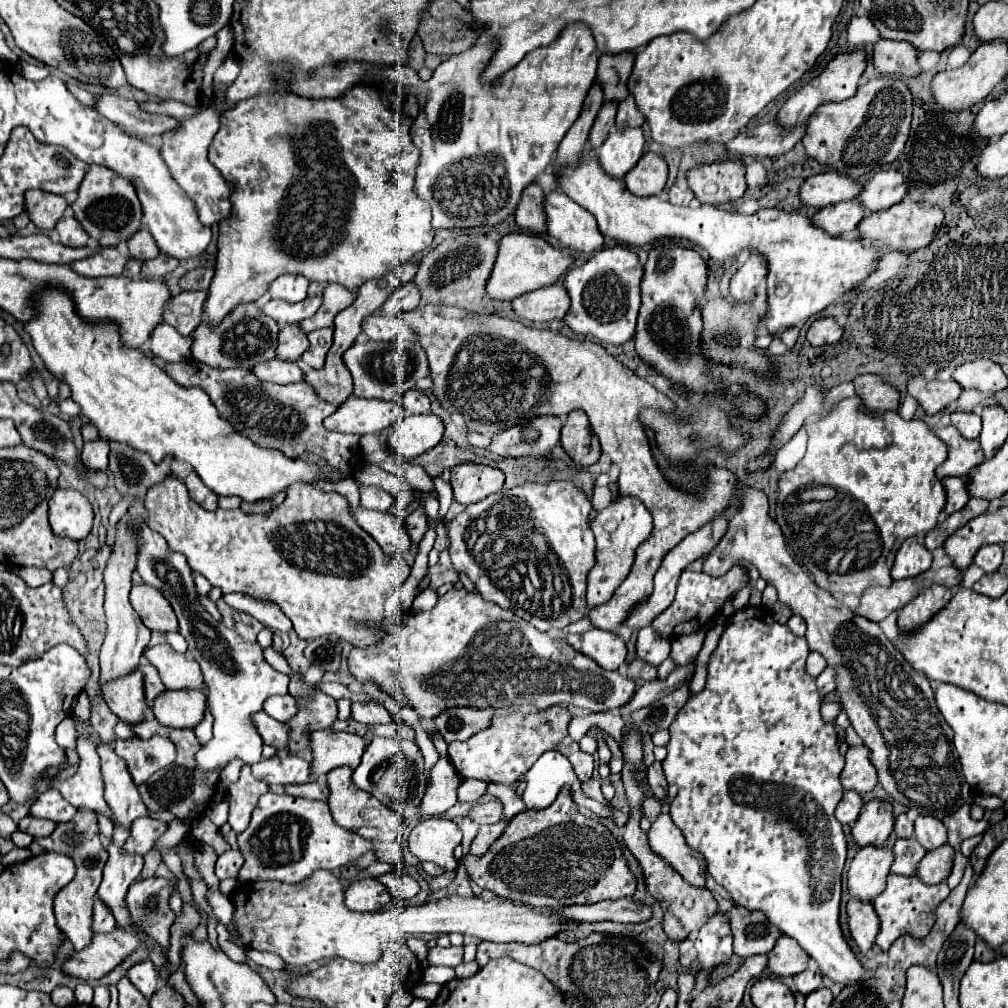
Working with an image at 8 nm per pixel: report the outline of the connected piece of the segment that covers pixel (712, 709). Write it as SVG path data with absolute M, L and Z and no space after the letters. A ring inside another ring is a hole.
M744 608L738 610L730 616L724 634L718 640L716 650L710 656L708 664L708 680L702 692L690 694L688 702L680 708L680 714L676 716L676 722L672 722L670 728L670 742L666 746L668 756L664 758L664 774L668 784L678 786L676 798L670 802L670 816L674 824L682 830L688 846L692 846L696 852L700 852L706 862L708 862L708 874L720 884L734 900L736 906L744 906L752 912L762 912L768 922L772 922L782 934L794 938L802 950L816 960L820 966L820 972L834 982L846 986L846 984L860 984L864 966L856 960L852 954L848 942L844 940L838 924L838 906L840 906L840 878L842 878L842 868L846 860L846 836L842 832L840 822L834 818L836 804L842 798L842 786L838 782L838 776L844 768L844 760L838 752L838 742L836 742L836 730L834 724L828 724L820 716L820 694L816 690L814 678L806 674L806 658L810 650L804 638L794 636L788 626L778 624L772 616L770 610L760 608Z

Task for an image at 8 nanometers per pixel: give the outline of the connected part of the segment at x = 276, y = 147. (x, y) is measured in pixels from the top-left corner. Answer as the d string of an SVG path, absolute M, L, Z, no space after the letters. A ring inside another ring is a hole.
M354 86L346 90L346 94L338 100L314 100L314 98L300 98L292 94L260 94L256 98L248 98L244 102L238 102L232 110L226 110L220 116L220 130L216 132L208 158L218 168L222 178L234 186L230 194L232 202L232 214L224 222L220 222L220 234L218 234L218 258L216 258L216 272L212 278L212 284L208 288L208 298L204 304L204 324L218 326L228 312L232 312L240 304L256 302L282 274L302 274L308 280L314 282L336 282L342 284L348 290L358 290L364 282L384 276L386 272L406 264L414 254L422 252L432 244L434 230L430 226L430 206L428 202L420 200L414 194L414 174L418 166L418 148L410 140L410 126L412 118L406 114L400 114L400 122L392 120L394 112L382 104L382 98L376 88L370 86Z

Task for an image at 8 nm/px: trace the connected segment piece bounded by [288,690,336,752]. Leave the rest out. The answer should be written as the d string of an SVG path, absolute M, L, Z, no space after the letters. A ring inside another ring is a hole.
M314 692L312 700L298 700L300 712L288 722L290 726L290 742L288 752L308 750L308 740L304 736L306 730L322 730L330 728L336 720L336 700L326 696L324 692Z

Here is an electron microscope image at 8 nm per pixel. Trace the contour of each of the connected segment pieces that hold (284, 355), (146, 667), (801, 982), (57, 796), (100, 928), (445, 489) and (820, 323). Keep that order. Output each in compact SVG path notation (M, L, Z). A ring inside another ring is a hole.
M298 324L284 326L278 334L276 358L288 360L288 362L298 362L302 358L304 350L308 350L308 338L306 338L306 334L302 334Z
M146 662L140 664L140 672L144 674L144 690L146 690L146 700L148 700L148 704L150 704L150 702L154 702L156 696L162 694L166 688L164 688L164 684L162 684L162 680L160 680L158 670L156 670L152 664L146 664Z
M804 970L804 972L794 976L794 986L798 992L802 992L806 996L806 994L810 994L822 986L822 974L812 972L812 970Z
M50 788L44 794L40 794L30 808L32 816L50 818L54 822L70 822L76 816L76 812L78 808L64 800L64 796L56 788Z
M96 898L96 902L94 902L94 924L92 924L92 930L96 934L114 930L112 912L108 910L108 906L104 906L104 902L100 902L100 898Z
M440 476L440 478L432 478L432 482L434 482L434 486L436 486L436 492L438 492L438 502L440 502L440 510L438 510L438 518L434 520L436 524L442 524L442 520L444 520L444 516L446 516L446 512L448 512L448 508L450 508L450 504L452 504L452 488L450 488L450 484Z
M818 318L810 324L806 340L812 346L824 346L824 344L838 342L840 336L842 336L842 328L834 322L834 318Z

